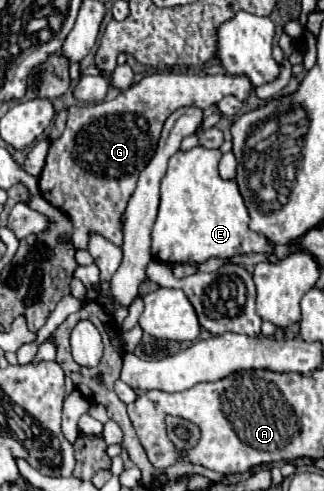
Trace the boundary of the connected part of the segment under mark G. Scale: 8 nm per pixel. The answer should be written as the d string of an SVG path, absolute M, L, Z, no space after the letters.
M156 73L134 83L112 101L68 109L64 133L50 143L46 165L38 185L42 197L58 207L72 221L72 237L60 237L60 243L72 243L74 249L88 249L90 235L98 233L116 247L122 245L120 215L136 189L140 171L148 165L160 139L160 131L170 113L178 107L216 105L222 97L234 95L244 101L252 85L246 77L232 75L184 75Z

